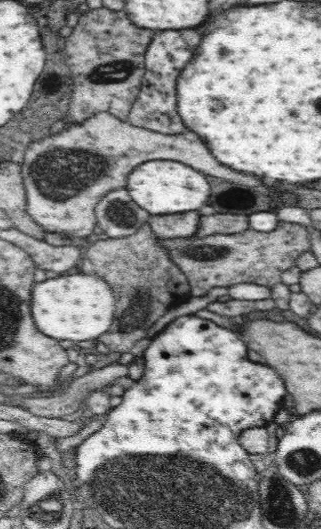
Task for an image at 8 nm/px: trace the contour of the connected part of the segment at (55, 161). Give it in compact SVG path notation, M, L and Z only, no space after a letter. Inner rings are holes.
M95 112L79 124L47 134L45 138L21 149L24 214L44 232L57 232L77 243L87 243L93 238L96 204L108 192L123 188L129 172L137 164L150 160L179 160L199 172L233 184L265 188L275 196L291 196L291 186L283 180L267 184L263 176L251 176L221 164L215 160L205 142L197 140L195 132L155 132L123 121L109 112Z

